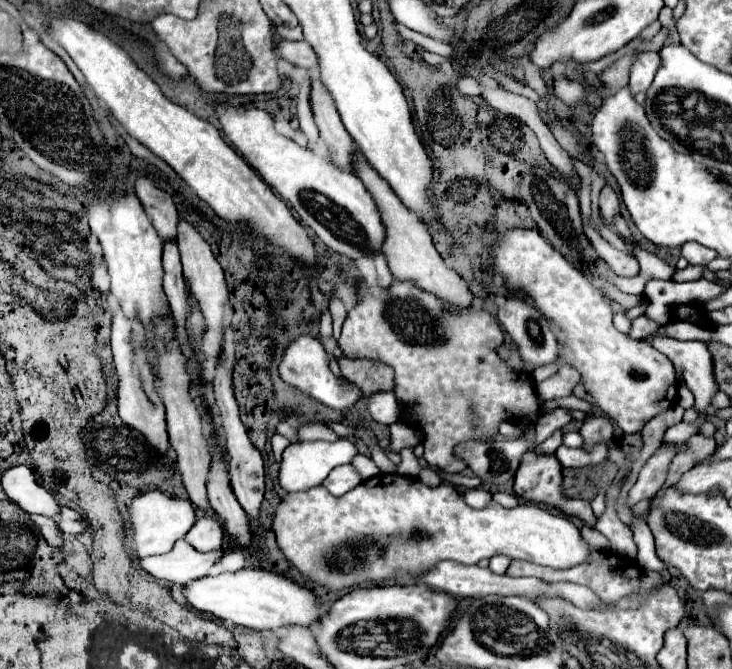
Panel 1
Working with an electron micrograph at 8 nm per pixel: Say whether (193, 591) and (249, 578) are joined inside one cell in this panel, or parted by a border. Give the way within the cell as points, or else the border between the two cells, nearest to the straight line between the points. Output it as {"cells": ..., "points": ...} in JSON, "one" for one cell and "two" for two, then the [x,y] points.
{"cells":"one","points":[[221,593]]}

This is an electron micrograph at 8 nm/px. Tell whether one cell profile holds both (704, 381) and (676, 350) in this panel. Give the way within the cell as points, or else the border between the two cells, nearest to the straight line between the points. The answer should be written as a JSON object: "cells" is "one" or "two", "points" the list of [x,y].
{"cells":"one","points":[[699,356]]}

